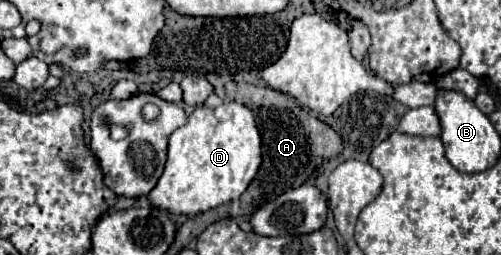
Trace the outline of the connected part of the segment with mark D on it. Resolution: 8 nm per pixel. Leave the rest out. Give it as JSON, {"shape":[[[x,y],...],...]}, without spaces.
{"shape":[[[234,101],[216,109],[200,105],[190,113],[186,125],[172,133],[164,173],[148,193],[148,201],[174,215],[204,213],[238,199],[258,173],[260,163],[260,133],[248,107]]]}

